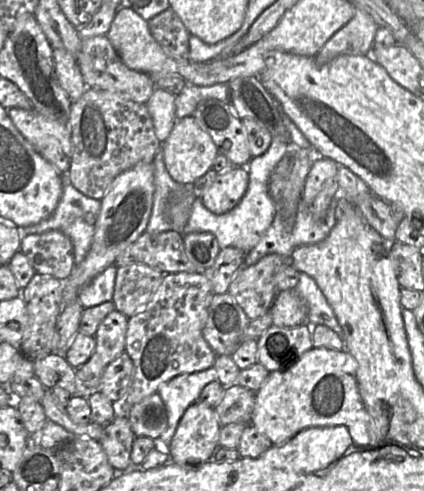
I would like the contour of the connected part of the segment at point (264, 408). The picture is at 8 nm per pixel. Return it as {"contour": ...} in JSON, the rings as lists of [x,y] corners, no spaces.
{"contour":[[[311,348],[291,368],[269,373],[264,384],[255,392],[255,406],[250,424],[269,438],[274,445],[282,445],[300,431],[310,427],[345,425],[355,444],[370,446],[370,415],[359,393],[356,379],[357,368],[357,361],[345,349]]]}

